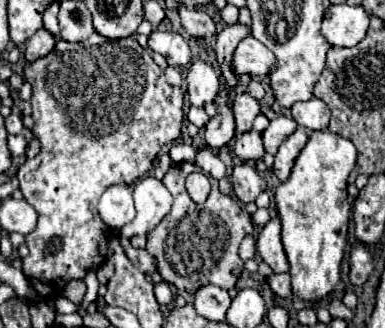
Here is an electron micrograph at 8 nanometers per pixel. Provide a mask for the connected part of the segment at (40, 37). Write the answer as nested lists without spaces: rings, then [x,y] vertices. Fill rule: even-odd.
[[[40,28],[40,30],[28,40],[24,56],[26,56],[28,62],[34,62],[34,60],[50,54],[54,46],[56,46],[56,38],[54,38],[46,28]]]

